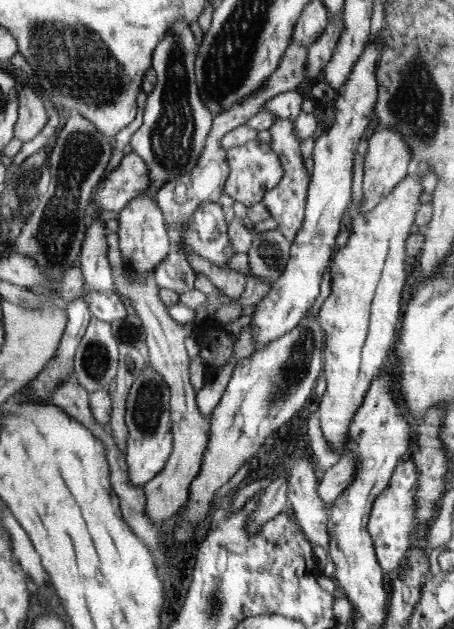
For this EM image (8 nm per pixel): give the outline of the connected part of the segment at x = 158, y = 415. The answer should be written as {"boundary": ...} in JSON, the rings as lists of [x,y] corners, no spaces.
{"boundary":[[[150,366],[135,380],[126,400],[125,422],[129,429],[125,458],[135,486],[147,485],[168,462],[174,445],[171,419],[171,388],[165,379]]]}

